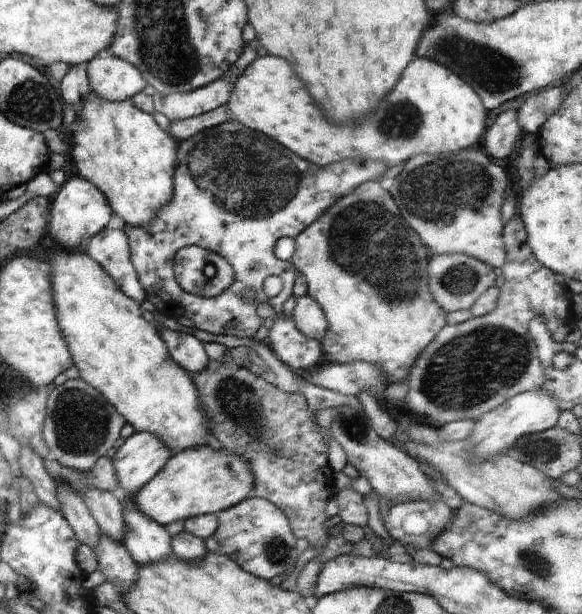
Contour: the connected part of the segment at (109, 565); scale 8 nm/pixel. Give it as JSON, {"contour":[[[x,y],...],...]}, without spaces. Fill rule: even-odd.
{"contour":[[[107,534],[99,536],[94,549],[98,562],[98,570],[105,574],[107,581],[123,593],[137,582],[138,564],[131,558],[122,542],[111,540]]]}

